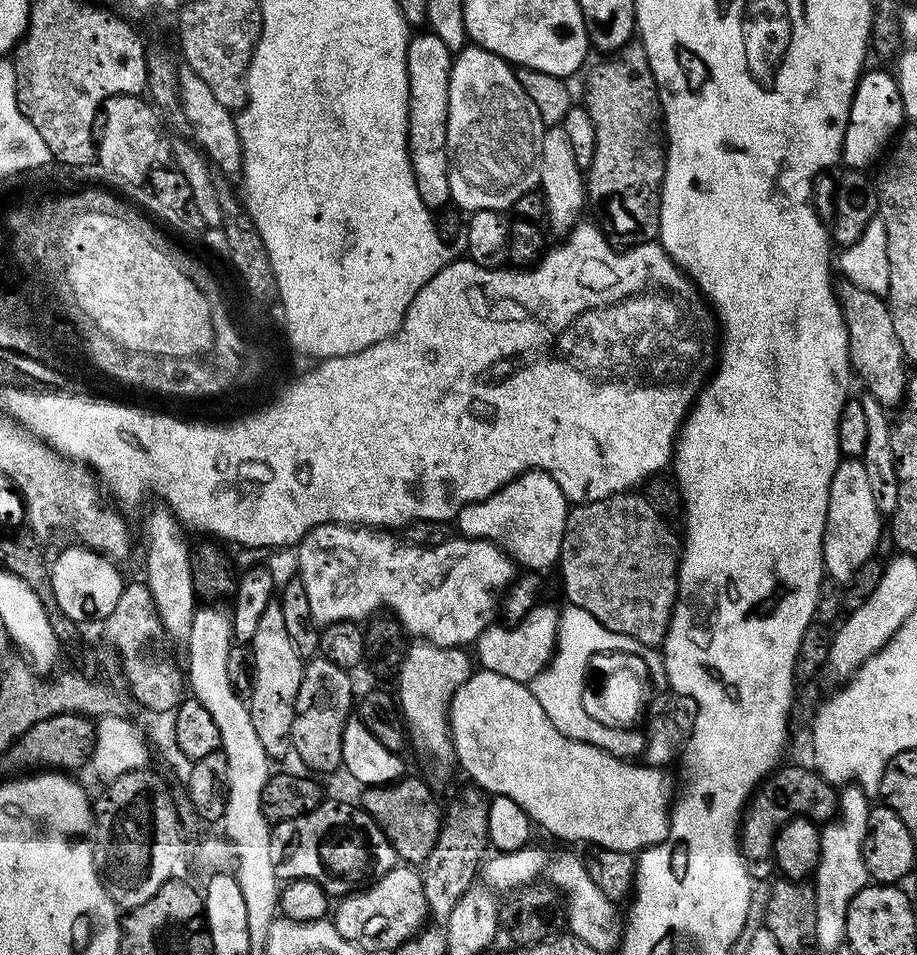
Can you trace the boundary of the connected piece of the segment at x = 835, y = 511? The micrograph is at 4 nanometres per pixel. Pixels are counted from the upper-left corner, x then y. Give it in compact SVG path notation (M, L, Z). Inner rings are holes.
M844 458L834 470L834 478L830 482L830 498L826 510L826 526L824 527L824 567L827 575L836 580L848 580L872 555L880 544L880 523L882 517L878 510L878 502L874 502L874 489L860 490L860 482L864 476L860 474L863 459Z

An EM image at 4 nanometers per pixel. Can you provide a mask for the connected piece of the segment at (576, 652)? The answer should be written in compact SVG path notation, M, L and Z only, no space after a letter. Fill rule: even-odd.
M568 604L560 612L560 625L557 627L556 650L552 660L545 666L544 671L531 680L530 687L534 698L538 698L538 706L546 710L546 718L558 726L562 734L571 740L586 742L590 746L598 746L606 754L616 756L619 760L631 761L643 757L645 733L636 726L616 727L606 725L592 718L583 705L583 690L585 679L589 675L590 665L595 657L610 652L638 654L644 657L646 668L658 688L665 687L666 678L663 655L653 647L646 647L626 634L608 630L598 622L589 611L580 609L574 604Z

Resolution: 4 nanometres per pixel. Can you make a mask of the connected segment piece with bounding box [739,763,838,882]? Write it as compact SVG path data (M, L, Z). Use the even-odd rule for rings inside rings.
M786 764L777 767L753 792L740 822L740 851L748 864L748 872L756 882L776 872L774 842L783 824L798 816L806 816L817 822L828 822L838 812L837 789L822 779L819 772L811 767L799 768L796 764Z

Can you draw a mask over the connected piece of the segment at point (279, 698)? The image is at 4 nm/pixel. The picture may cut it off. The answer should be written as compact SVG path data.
M278 602L266 606L262 619L258 621L258 630L254 630L250 647L253 654L253 686L247 701L248 713L254 722L258 742L262 742L269 758L284 756L290 752L292 723L297 713L298 686L302 686L306 660L298 654L298 650L294 650L294 642L290 642L282 606Z

